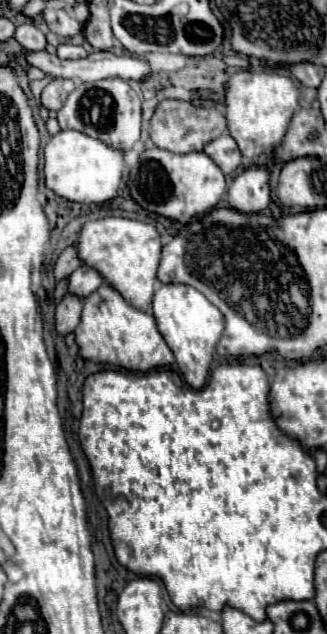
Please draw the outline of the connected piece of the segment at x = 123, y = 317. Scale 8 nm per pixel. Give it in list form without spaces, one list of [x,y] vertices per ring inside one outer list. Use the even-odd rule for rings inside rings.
[[[106,281],[84,299],[82,319],[74,333],[76,333],[76,343],[80,347],[80,355],[96,363],[112,363],[114,367],[130,371],[150,371],[174,363],[174,355],[166,345],[164,337],[160,335],[154,315],[132,307]]]

